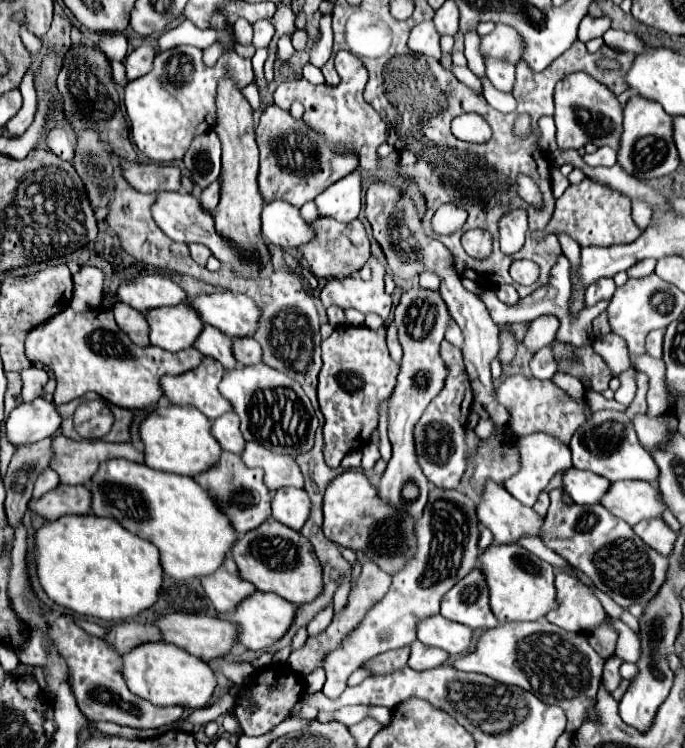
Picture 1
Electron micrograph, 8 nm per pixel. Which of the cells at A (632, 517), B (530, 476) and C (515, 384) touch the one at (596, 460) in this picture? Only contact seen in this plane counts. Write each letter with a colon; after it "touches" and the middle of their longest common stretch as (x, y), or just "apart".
A: touches (634, 479)
B: touches (571, 455)
C: touches (575, 430)

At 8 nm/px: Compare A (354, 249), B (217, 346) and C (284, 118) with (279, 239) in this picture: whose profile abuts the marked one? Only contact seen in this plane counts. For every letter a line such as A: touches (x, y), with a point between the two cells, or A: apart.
A: touches (310, 239)
B: apart
C: touches (284, 200)

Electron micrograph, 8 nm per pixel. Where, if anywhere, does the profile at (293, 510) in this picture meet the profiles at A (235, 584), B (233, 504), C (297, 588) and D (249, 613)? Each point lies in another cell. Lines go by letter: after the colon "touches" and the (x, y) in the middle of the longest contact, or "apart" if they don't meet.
A: apart
B: touches (270, 504)
C: touches (284, 524)
D: apart

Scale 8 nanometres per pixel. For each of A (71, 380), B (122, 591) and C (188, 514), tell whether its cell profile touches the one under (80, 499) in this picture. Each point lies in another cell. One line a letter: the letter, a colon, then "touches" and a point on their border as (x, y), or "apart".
A: apart
B: touches (67, 514)
C: touches (90, 496)

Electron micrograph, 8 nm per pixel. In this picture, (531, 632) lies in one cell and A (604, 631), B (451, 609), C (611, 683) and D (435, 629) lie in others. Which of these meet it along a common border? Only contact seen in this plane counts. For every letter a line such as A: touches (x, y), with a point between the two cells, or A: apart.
A: touches (594, 648)
B: touches (492, 627)
C: touches (602, 671)
D: touches (460, 654)

